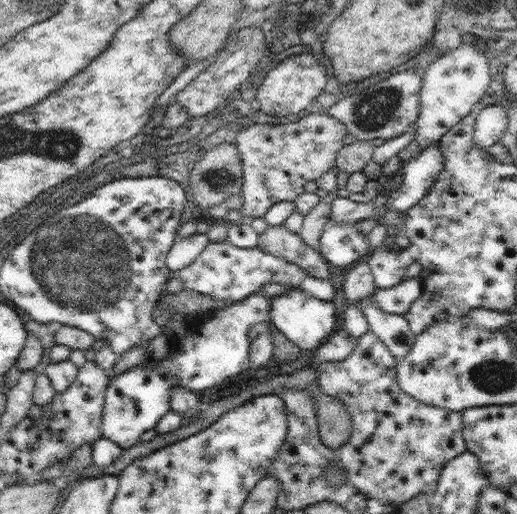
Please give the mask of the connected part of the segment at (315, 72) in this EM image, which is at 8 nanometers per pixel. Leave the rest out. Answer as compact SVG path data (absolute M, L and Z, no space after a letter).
M296 55L281 61L279 65L269 71L259 86L259 93L255 97L255 105L259 111L269 115L295 115L307 110L325 89L327 85L327 69L319 65L311 55Z

